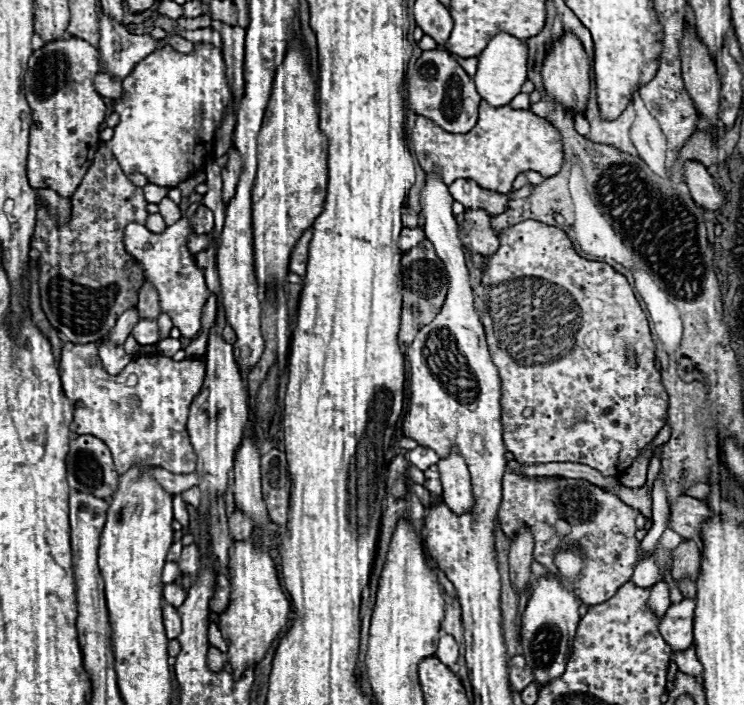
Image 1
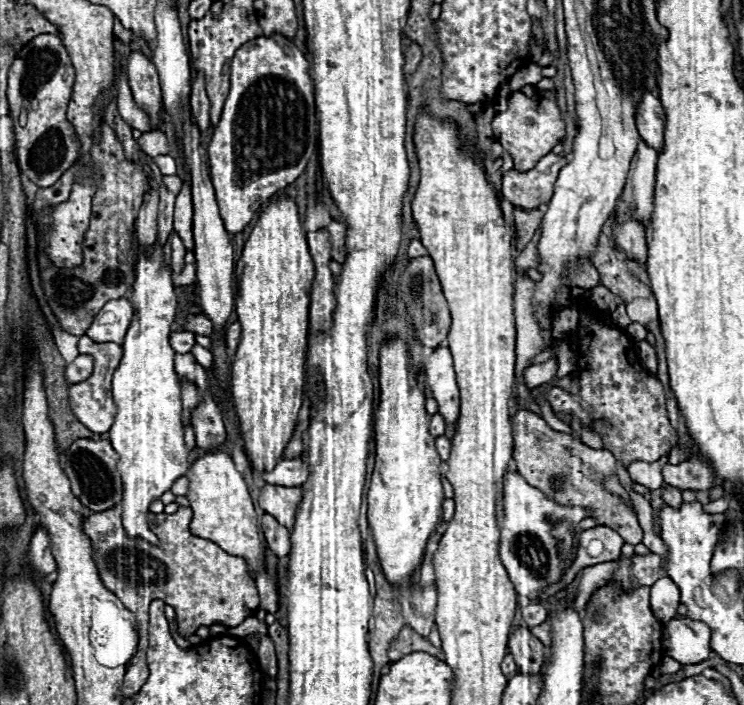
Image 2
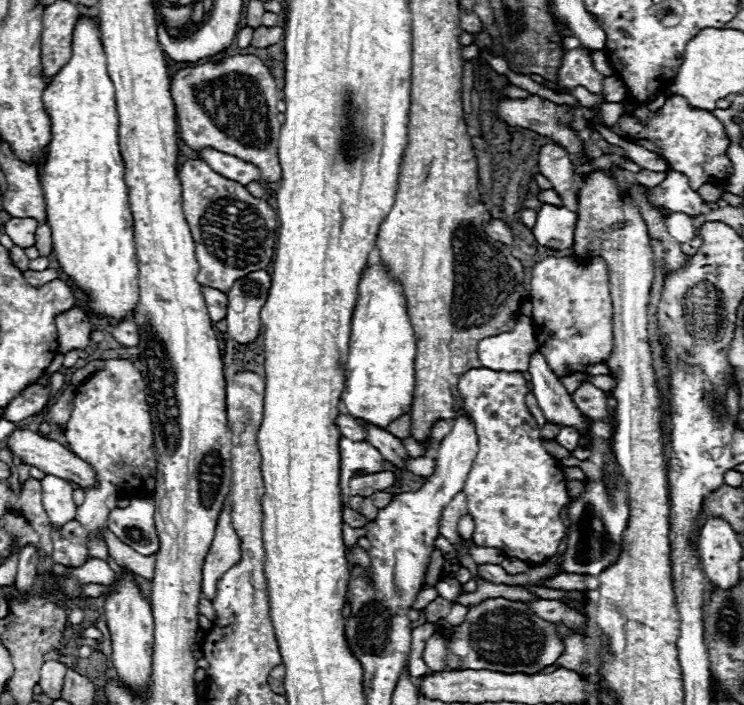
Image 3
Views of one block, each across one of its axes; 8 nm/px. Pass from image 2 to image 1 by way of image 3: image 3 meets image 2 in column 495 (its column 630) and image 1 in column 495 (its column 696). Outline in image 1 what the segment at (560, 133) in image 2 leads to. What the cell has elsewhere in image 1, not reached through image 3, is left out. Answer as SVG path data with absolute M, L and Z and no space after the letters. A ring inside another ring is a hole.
M484 102L480 104L480 118L472 132L450 134L432 124L432 120L418 116L411 142L424 172L438 170L446 184L452 184L458 178L468 178L478 182L482 188L498 190L500 194L510 192L510 186L520 172L534 170L544 178L554 176L564 158L560 134L548 120L532 114L530 110L512 110L510 106L492 108Z

